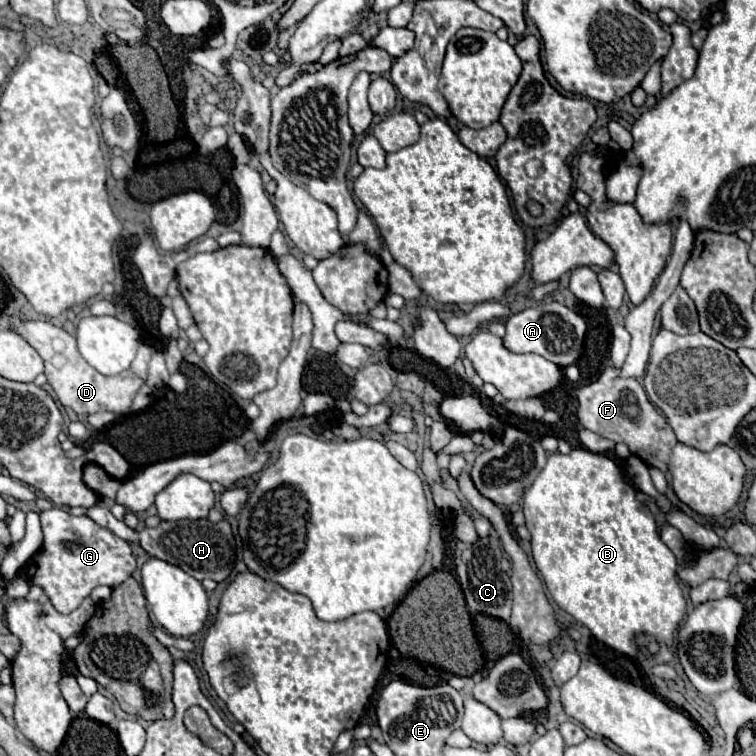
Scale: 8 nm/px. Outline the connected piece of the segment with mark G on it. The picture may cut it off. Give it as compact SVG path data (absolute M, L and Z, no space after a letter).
M53 507L49 511L41 513L41 525L43 525L43 535L45 535L43 547L25 563L23 575L29 585L37 585L45 591L45 595L51 599L53 607L59 613L71 613L73 609L77 609L81 605L81 601L85 597L89 597L97 585L109 585L109 587L119 585L135 571L135 557L131 553L129 543L123 541L121 537L117 537L113 531L99 527L85 515L73 517L67 511Z

